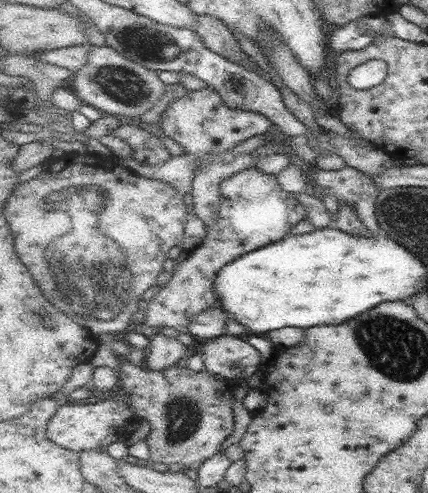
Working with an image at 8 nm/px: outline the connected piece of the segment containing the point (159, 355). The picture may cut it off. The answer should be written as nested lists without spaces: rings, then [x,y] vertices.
[[[158,332],[152,336],[152,344],[146,351],[145,365],[155,370],[165,370],[167,367],[177,365],[181,358],[187,358],[189,352],[187,345],[177,337],[169,337]]]

